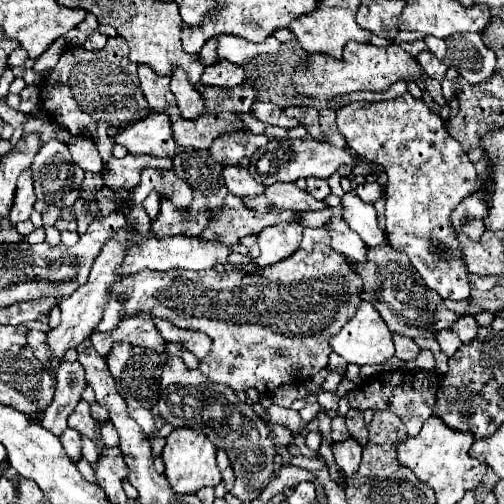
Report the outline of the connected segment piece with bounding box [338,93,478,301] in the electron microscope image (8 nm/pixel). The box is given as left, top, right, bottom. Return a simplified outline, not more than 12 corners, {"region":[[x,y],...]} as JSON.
{"region":[[404,93],[338,111],[388,175],[386,233],[442,299],[468,299],[450,225],[476,169]]}

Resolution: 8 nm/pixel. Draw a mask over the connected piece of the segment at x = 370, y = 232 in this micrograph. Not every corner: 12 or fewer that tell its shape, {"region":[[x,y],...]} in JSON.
{"region":[[344,193],[342,217],[368,247],[384,233],[376,209],[354,193]]}

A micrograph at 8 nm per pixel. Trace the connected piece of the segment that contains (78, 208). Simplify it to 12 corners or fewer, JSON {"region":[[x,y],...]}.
{"region":[[79,198],[73,206],[77,232],[86,233],[93,215],[88,202]]}

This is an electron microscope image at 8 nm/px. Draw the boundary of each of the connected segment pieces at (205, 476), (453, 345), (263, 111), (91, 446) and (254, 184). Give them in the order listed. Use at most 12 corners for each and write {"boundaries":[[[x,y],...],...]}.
{"boundaries":[[[176,429],[162,451],[170,487],[216,487],[216,447],[202,431]],[[452,329],[438,331],[436,341],[448,357],[462,345]],[[252,103],[252,115],[274,127],[292,129],[296,119],[274,103]],[[82,435],[82,455],[96,463],[96,443]],[[246,167],[222,169],[226,187],[238,197],[256,197],[264,191]]]}

